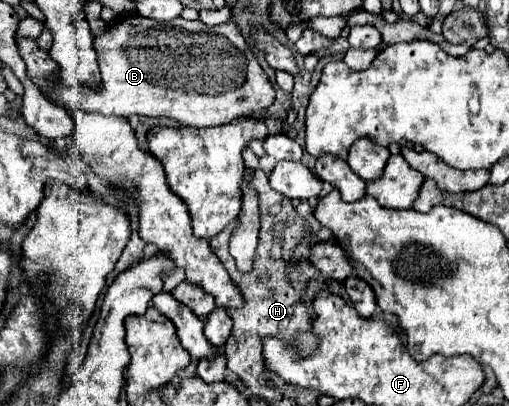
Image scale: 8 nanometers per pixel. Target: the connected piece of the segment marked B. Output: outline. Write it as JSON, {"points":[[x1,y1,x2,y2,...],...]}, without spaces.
{"points":[[182,16,152,28,142,28,142,24,142,18,128,18,126,24,116,18,106,32,94,38,102,72,100,86,64,86,56,70,48,80,46,96,68,110,80,108,126,118,132,114,166,116,194,128,222,126,240,116,266,110,274,102,274,88,236,24,206,26,200,20,184,20]]}

